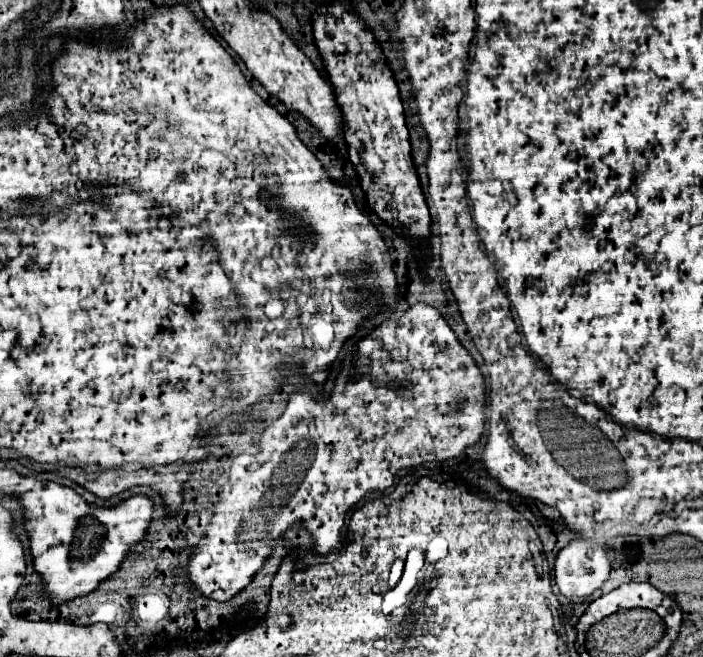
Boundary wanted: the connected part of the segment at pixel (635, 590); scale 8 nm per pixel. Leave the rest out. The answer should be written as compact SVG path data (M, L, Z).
M624 583L618 589L610 591L608 595L602 595L600 599L592 601L580 621L578 627L592 627L596 621L608 617L610 613L616 613L618 609L632 609L632 607L644 607L652 609L654 605L676 605L668 595L660 593L650 583Z

